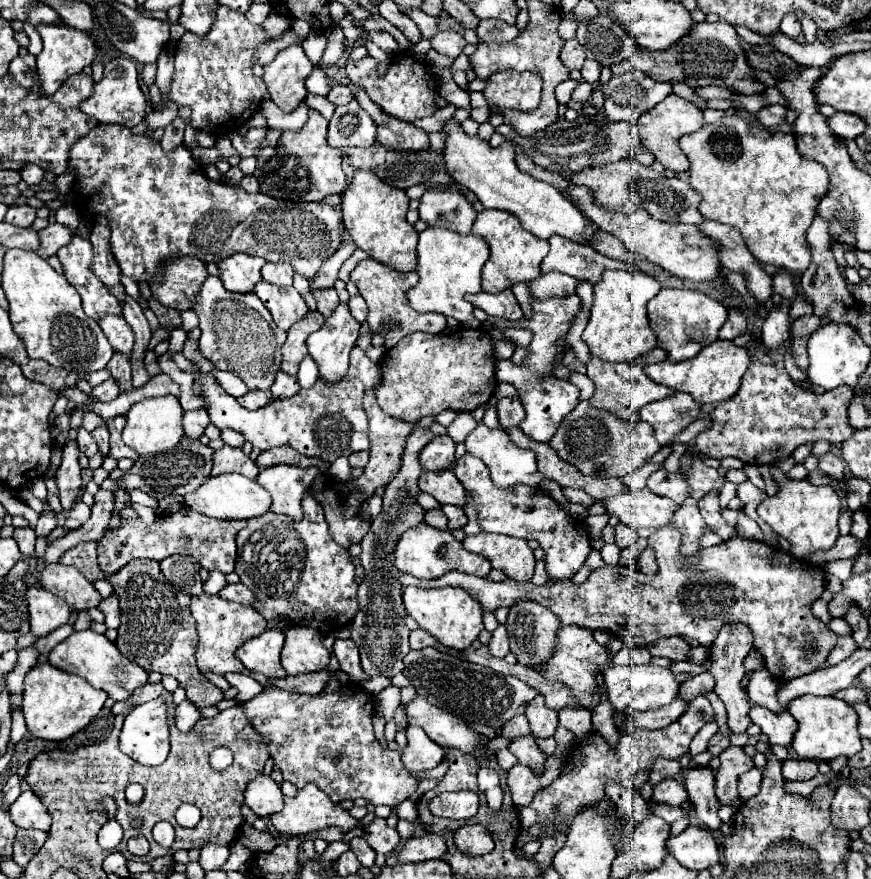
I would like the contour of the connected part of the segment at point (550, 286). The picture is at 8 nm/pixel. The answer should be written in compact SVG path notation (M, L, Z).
M550 272L550 274L542 274L540 278L530 282L530 294L536 300L548 300L554 296L568 296L574 294L578 280L568 276L568 274L560 274L560 272Z

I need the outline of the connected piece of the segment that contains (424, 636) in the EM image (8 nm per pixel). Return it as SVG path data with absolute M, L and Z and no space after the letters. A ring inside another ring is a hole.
M414 630L414 632L410 632L410 648L412 650L422 650L422 648L426 648L426 646L438 646L438 642L434 640L434 636L430 636L428 632L424 632L424 630Z

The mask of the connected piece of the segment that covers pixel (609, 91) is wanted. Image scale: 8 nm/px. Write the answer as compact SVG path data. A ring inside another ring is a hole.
M630 70L622 76L612 76L604 86L604 94L618 104L618 120L636 124L648 108L654 108L660 100L672 94L672 84L654 82L640 70Z

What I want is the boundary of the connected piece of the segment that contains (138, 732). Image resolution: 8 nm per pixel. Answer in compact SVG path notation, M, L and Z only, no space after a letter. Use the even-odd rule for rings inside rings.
M152 700L136 706L124 720L120 750L144 766L158 766L170 752L166 702Z

